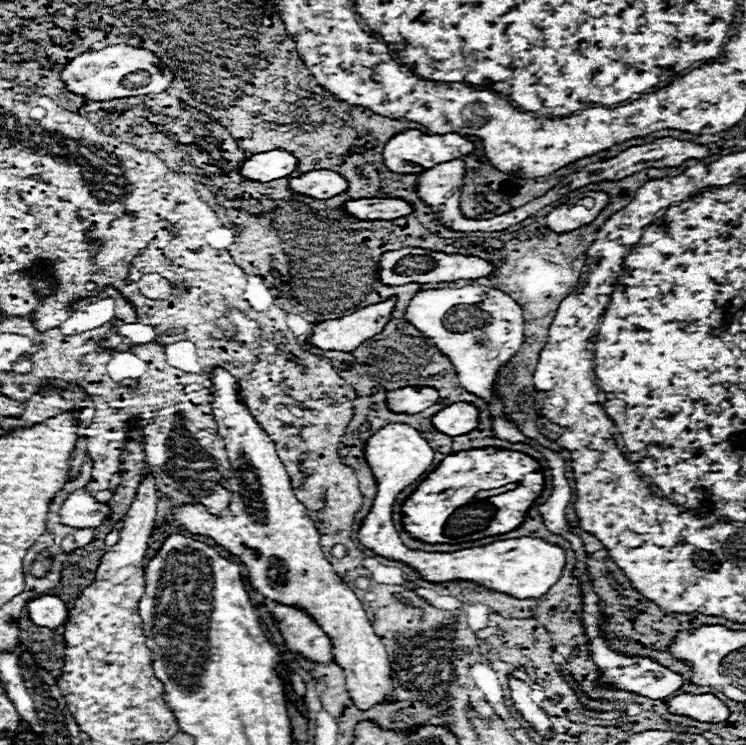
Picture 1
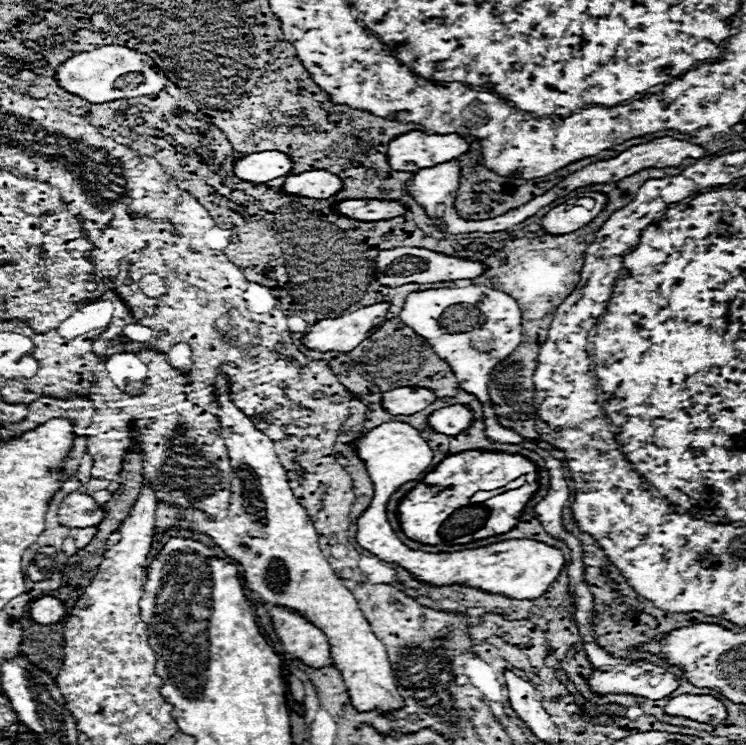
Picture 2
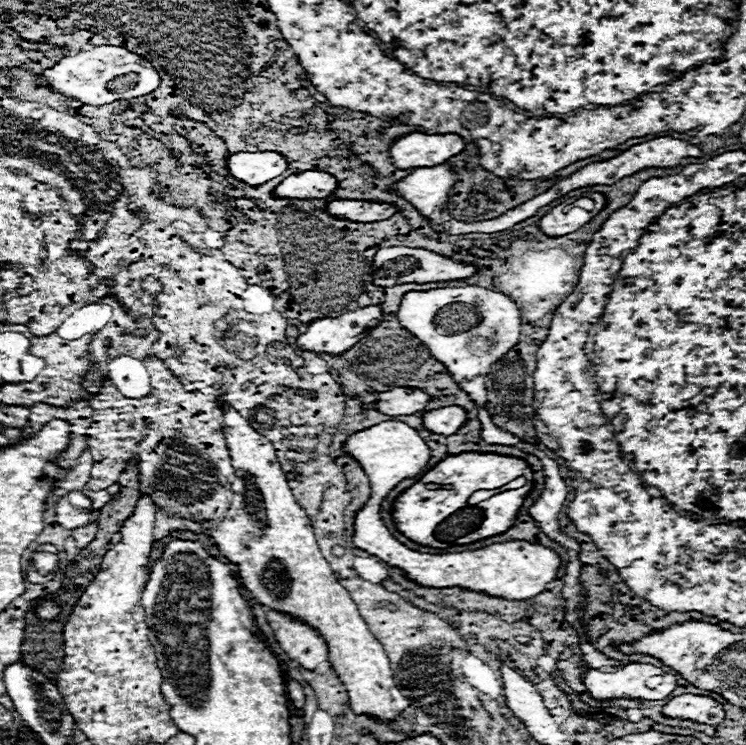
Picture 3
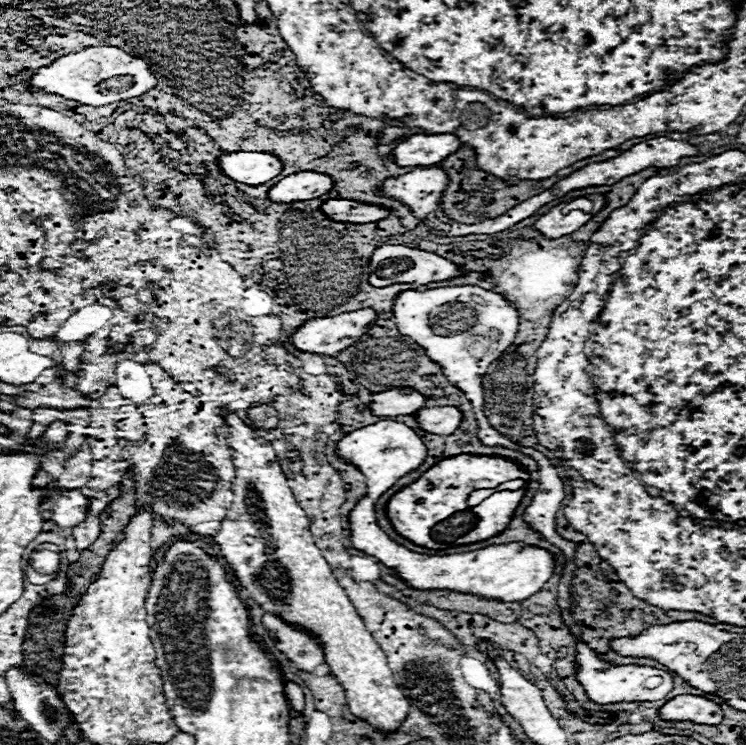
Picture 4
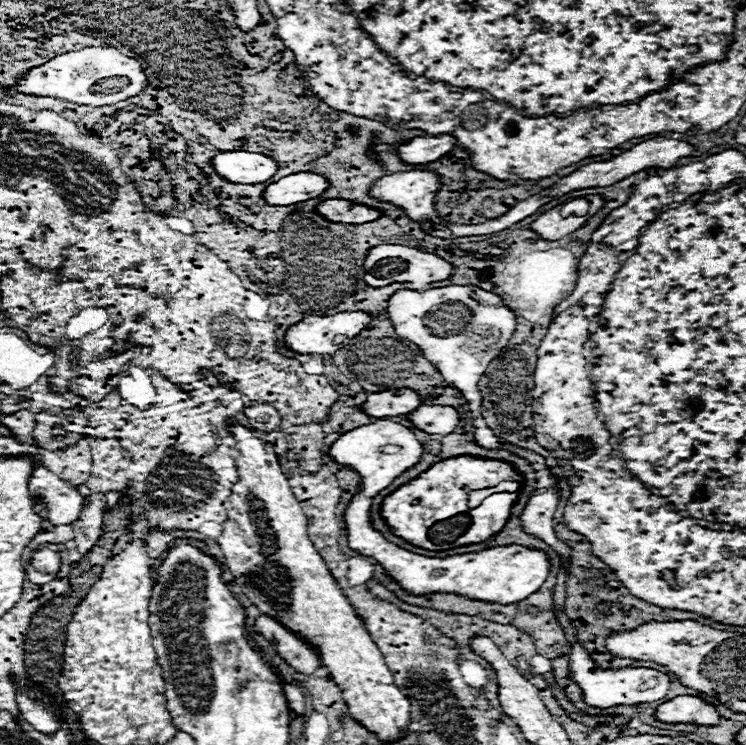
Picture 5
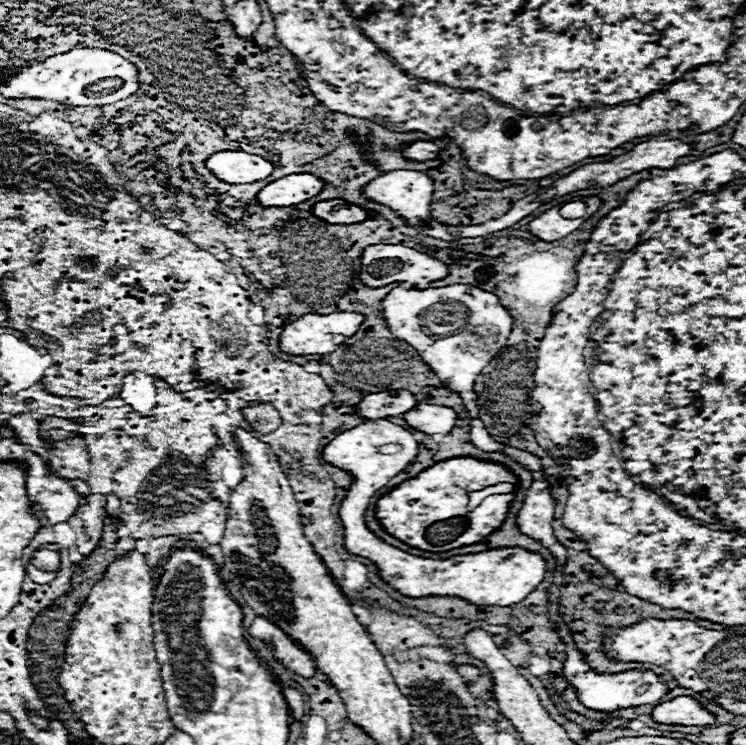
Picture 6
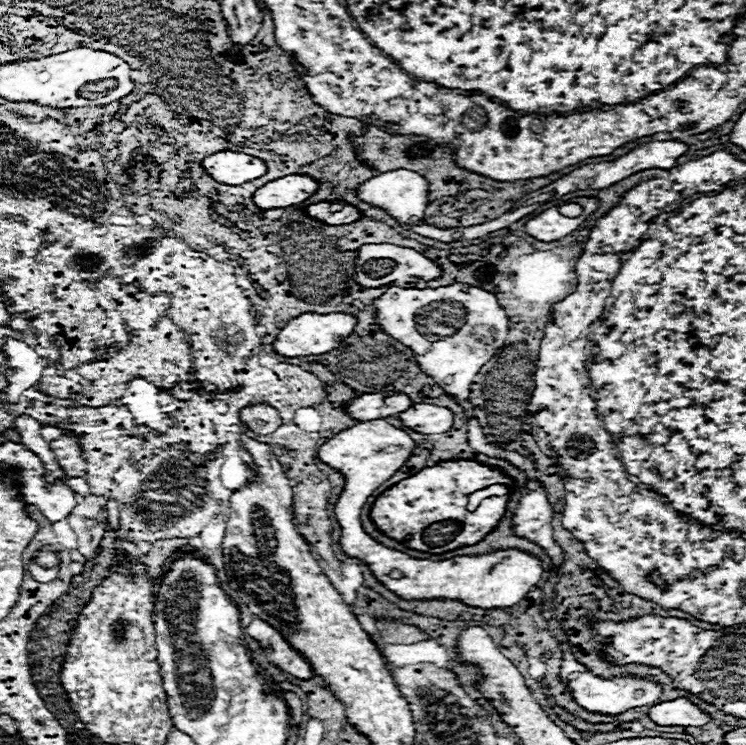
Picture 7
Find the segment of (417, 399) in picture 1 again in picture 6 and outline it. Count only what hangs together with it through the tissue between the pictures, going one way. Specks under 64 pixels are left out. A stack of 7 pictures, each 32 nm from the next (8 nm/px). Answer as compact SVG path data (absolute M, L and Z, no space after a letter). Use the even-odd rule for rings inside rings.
M374 392L364 394L364 398L354 406L354 412L366 420L378 420L380 416L400 416L414 408L418 402L410 392Z

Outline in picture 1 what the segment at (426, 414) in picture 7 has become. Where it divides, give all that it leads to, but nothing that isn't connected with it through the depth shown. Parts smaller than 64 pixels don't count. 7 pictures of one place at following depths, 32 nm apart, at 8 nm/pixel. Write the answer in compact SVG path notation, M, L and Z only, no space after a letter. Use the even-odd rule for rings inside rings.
M450 404L432 416L432 426L448 436L460 436L474 430L478 424L478 410L472 404Z

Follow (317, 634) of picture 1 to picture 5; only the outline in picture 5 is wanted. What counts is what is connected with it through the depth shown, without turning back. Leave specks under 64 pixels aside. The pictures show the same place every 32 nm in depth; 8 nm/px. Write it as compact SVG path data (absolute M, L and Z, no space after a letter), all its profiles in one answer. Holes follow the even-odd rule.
M260 616L254 622L254 630L258 634L262 634L264 638L274 642L276 652L288 662L288 666L292 666L296 672L300 674L314 674L320 666L318 654L306 646L298 636L290 634L284 626L276 624L276 620L268 618L268 616Z

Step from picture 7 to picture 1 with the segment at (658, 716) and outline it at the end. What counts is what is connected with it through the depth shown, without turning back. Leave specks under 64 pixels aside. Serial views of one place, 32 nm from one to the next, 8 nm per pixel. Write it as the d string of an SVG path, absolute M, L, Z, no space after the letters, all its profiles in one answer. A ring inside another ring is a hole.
M680 694L668 702L668 712L710 724L720 724L730 716L726 704L714 694Z

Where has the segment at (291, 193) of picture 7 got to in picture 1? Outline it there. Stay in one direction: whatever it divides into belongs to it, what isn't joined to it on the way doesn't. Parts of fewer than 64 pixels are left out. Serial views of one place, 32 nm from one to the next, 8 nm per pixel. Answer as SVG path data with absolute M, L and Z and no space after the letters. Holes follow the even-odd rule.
M312 170L312 172L300 174L298 178L288 178L288 186L290 190L312 196L316 200L332 198L348 188L346 180L332 170Z

